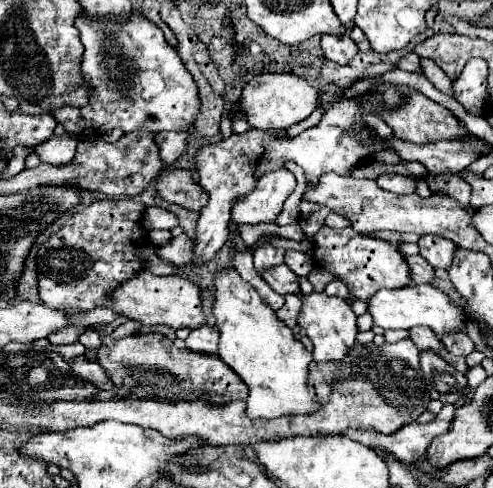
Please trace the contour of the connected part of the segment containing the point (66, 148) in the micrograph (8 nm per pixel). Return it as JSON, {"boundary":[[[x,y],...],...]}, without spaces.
{"boundary":[[[63,134],[63,136],[51,136],[49,140],[37,144],[33,148],[33,152],[41,158],[41,162],[45,164],[67,164],[73,160],[75,156],[75,146],[77,146],[77,138],[71,134]]]}

